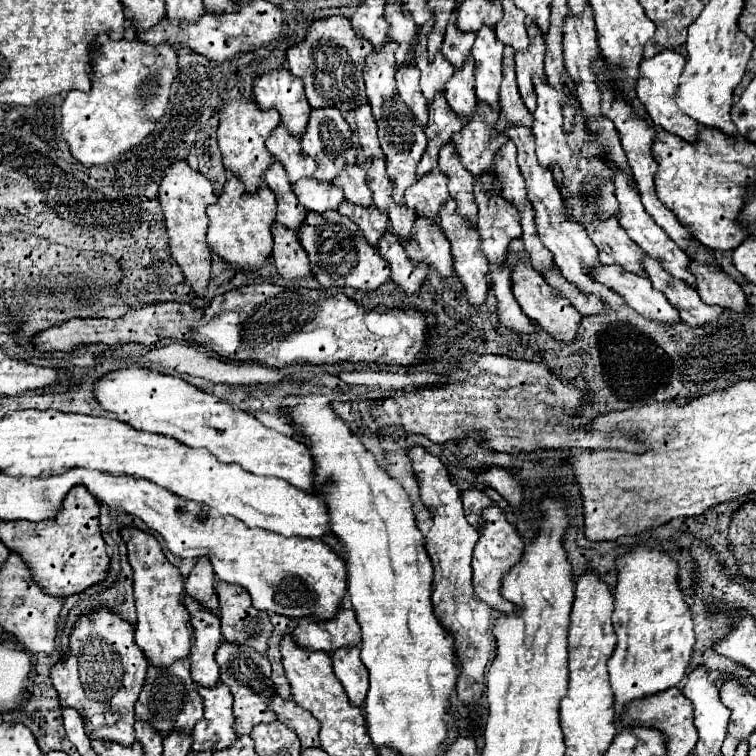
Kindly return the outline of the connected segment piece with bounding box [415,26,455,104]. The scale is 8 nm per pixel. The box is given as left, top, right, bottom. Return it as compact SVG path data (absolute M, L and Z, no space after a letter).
M429 26L421 28L421 40L419 40L419 50L415 50L415 66L421 72L421 92L427 98L427 104L433 102L437 92L445 90L445 84L451 80L455 68L441 56L437 54L433 60L427 58L427 34Z

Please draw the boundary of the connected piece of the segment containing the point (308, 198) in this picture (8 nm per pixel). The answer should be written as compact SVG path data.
M303 178L303 182L295 182L293 192L305 210L317 214L337 210L345 200L343 192L337 186L327 186L325 182L319 182L315 178Z

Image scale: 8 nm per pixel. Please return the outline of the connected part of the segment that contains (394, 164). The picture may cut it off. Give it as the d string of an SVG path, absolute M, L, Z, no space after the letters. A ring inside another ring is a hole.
M395 96L391 102L385 104L383 116L377 122L379 126L379 140L381 148L385 152L385 162L387 162L387 174L393 182L393 200L397 204L403 204L403 192L417 182L417 164L425 152L427 138L425 132L415 124L415 118L411 118L411 112L403 104L399 96Z

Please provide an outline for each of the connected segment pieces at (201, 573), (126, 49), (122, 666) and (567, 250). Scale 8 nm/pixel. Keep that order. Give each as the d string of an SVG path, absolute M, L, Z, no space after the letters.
M199 558L193 566L191 574L185 580L185 592L211 612L219 608L219 598L215 594L215 572L207 558Z
M99 34L93 46L93 86L89 92L71 90L61 106L63 138L71 148L71 154L83 166L107 166L119 154L141 144L157 126L165 114L171 82L177 74L177 52L171 44L151 46L141 40L111 40L107 34Z
M107 608L81 616L75 624L69 646L71 654L51 668L51 680L61 706L75 708L91 740L117 742L131 746L135 742L135 702L147 678L149 662L133 638L133 626Z
M511 126L511 130L507 130L507 136L515 142L517 146L517 162L521 168L521 174L525 178L527 184L527 198L535 210L535 224L537 224L537 234L539 240L551 250L555 266L561 270L563 278L567 278L567 282L571 282L573 286L577 286L583 294L593 294L597 298L601 298L609 308L619 308L623 304L627 304L623 300L623 296L619 296L615 290L599 284L597 280L593 280L591 270L599 268L599 250L597 246L591 242L591 238L587 236L585 228L579 226L577 222L569 222L567 218L563 218L563 204L561 204L561 194L559 188L553 180L553 174L549 170L543 170L537 162L535 156L535 140L531 130L523 130L523 126Z

